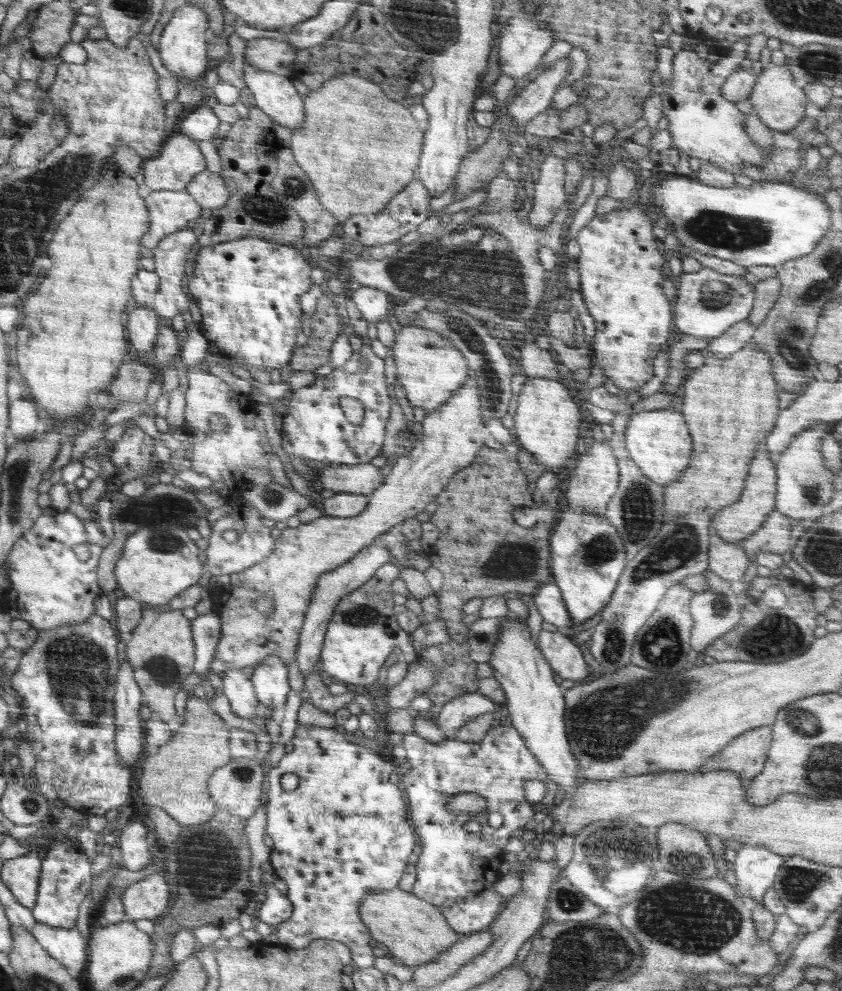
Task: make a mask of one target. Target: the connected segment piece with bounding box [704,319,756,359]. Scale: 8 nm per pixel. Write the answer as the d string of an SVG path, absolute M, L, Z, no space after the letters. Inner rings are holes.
M748 320L741 321L718 339L711 340L707 349L704 351L720 359L728 359L730 355L740 351L753 341L756 327Z

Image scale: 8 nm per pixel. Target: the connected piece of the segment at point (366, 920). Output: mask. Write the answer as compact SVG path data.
M398 888L392 891L371 892L360 906L360 915L363 923L370 929L372 939L377 944L386 946L389 955L412 968L438 959L465 937L447 923L446 917L436 905Z

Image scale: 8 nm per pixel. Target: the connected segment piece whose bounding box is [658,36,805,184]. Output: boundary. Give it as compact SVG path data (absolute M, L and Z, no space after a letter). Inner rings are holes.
M748 36L741 38L728 51L710 59L701 59L695 48L685 49L685 43L684 40L682 51L676 52L672 61L674 80L664 93L658 94L662 100L662 116L669 120L667 129L670 130L673 146L690 157L715 164L733 175L742 171L753 182L762 184L772 180L786 181L786 176L792 176L798 170L804 172L804 158L800 154L802 146L787 149L776 145L773 151L764 153L747 134L747 115L722 95L723 84L745 58Z

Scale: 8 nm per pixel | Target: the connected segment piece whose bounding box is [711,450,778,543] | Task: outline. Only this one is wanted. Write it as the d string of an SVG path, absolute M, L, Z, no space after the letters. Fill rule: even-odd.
M760 450L760 456L752 460L752 474L748 476L747 487L741 498L732 506L727 506L711 518L712 532L716 533L724 542L736 543L744 540L756 532L770 512L775 510L776 495L778 494L778 470L776 462L766 450Z

